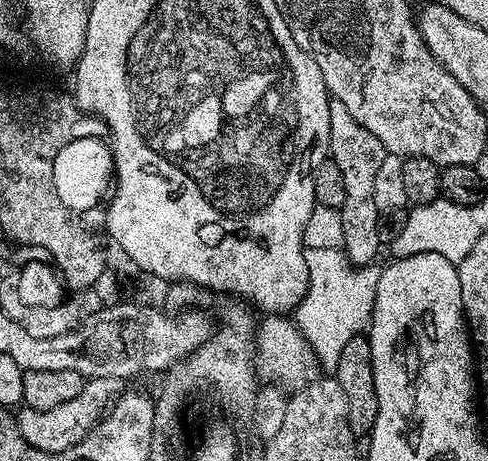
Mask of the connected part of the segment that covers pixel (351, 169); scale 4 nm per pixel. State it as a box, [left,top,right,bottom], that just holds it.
[330,100,384,265]

